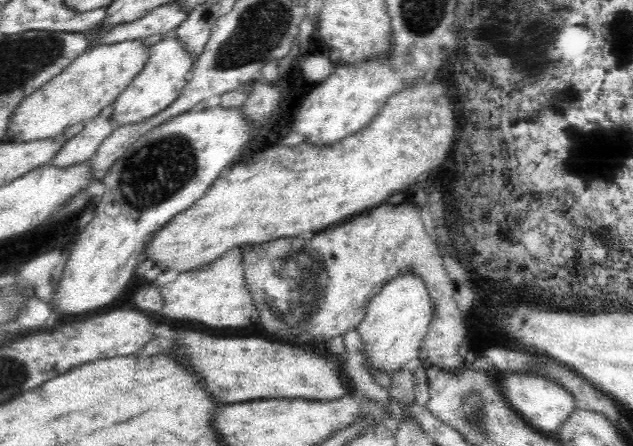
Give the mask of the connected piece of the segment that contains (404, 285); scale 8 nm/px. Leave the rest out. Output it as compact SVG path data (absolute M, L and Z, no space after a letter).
M409 273L391 279L382 287L380 293L372 298L366 317L356 327L360 332L362 355L365 349L365 353L372 358L373 365L389 375L402 366L410 366L418 361L418 351L426 337L432 315L434 304L422 278Z

